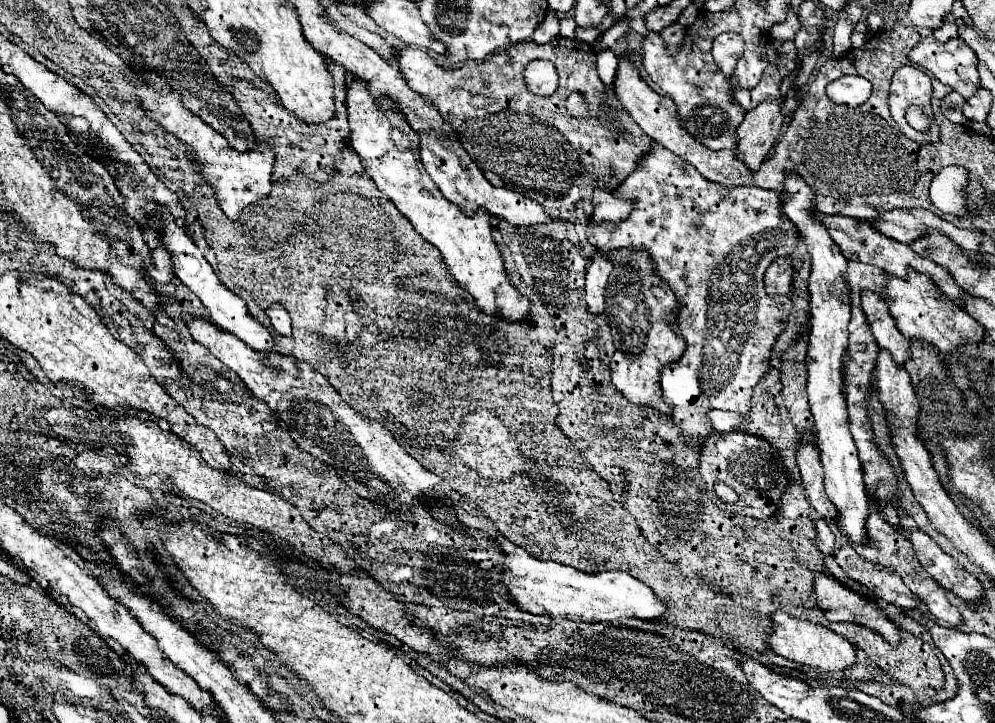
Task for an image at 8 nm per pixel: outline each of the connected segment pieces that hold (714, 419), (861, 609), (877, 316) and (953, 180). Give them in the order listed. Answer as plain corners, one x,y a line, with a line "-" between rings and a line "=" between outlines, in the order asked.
712,410
708,413
708,418
712,423
712,431
723,433
737,430
741,422
741,414
725,412
725,410
=
815,574
815,594
829,622
859,622
883,634
887,642
899,642
899,628
869,602
869,596
857,594
843,582
825,574
=
863,292
861,308
867,316
867,322
871,326
871,332
875,336
879,348
887,348
897,364
905,364
905,360
909,360
907,338
903,338
903,334
899,334
895,320
891,318
883,298
879,298
875,292
=
959,166
943,168
931,182
931,202
945,214
959,217
967,215
967,204
963,188
967,186
969,176

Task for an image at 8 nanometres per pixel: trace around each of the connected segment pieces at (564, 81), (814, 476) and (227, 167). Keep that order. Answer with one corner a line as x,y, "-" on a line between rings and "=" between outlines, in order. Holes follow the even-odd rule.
563,36
553,38
547,44
519,42
499,54
493,54
483,62
467,62
463,68
455,68
455,70
443,68
441,64
437,64
433,54
423,52
419,48
395,50
395,60
401,66
401,74
407,80
409,88
427,96
435,104
439,114
443,114
443,118
451,122
459,142
471,154
475,164
483,170
485,178
491,180
495,186
517,190
525,198
539,202
551,218
563,218
567,222
587,222
593,214
593,204
591,204
593,188
595,186
617,188
631,174
639,158
649,150
651,138
643,134
639,126
635,126
635,122
623,110
619,100
615,100
615,104
611,106
617,112
617,122
621,124
623,132
619,134
609,132
597,122
603,82
595,66
595,48
585,42
569,40
-
533,60
549,60
555,64
559,74
559,88
551,96
537,96
527,88
523,72
527,64
-
577,90
581,90
589,102
591,118
587,120
577,120
567,114
565,100
571,92
=
801,442
801,448
797,452
797,464
801,472
801,482
805,486
805,492
811,500
811,506
825,518
833,520
837,516
837,508
827,498
823,490
823,466
819,462
819,450
811,442
=
131,64
131,66
137,70
137,78
141,82
141,86
137,86
137,90
135,90
135,96
139,98
141,106
147,110
147,114
155,122
159,122
163,128
167,128
179,140
183,140
185,144
191,146
193,160
205,164
205,168
201,172
209,180
209,184
215,188
215,196
227,218
237,220
239,212
245,206
259,202
261,198
265,198
271,192
271,172
273,172
273,164
275,164
275,152
271,150
269,142
257,142
255,148
251,148
249,152
231,150
231,146
227,146
227,140
219,132
215,132
211,126
207,126
199,116
191,114
181,104
179,94
175,90
171,90
159,76
147,74
147,72
139,70
135,64

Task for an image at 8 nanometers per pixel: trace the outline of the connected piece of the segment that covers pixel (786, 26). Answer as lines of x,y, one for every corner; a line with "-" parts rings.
787,6
787,20
781,24
775,24
771,28
771,38
773,40
787,40
787,38
795,38
795,32
799,30
799,20
795,16
793,6

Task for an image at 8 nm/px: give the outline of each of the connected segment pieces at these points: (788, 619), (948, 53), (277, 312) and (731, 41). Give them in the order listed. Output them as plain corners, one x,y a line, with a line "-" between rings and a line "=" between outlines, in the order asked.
785,610
775,612
773,628
767,632
767,642
775,654
819,668
823,672
835,672
835,670
843,670
855,664
855,648
851,642
847,642
847,638
835,634
831,628
823,624
813,624
813,622
795,618
793,614
787,614
=
923,36
921,42
911,50
909,60
925,70
929,70
933,76
941,78
943,84
951,86
955,92
959,92
963,98
969,98
975,94
975,88
979,86
979,72
977,72
977,58
975,52
961,40
961,38
951,38
945,44
937,42
933,36
=
271,304
269,310
267,310
267,316
269,316
271,326
275,328
275,332
279,332
283,336
291,336
293,334
293,330
291,330
291,316
285,310
283,304
=
723,32
715,38
713,42
713,58
715,58
715,64
719,66
719,70
731,78
733,72
735,72
735,66
737,66
737,60
741,58
741,52
743,52
743,38
735,32

